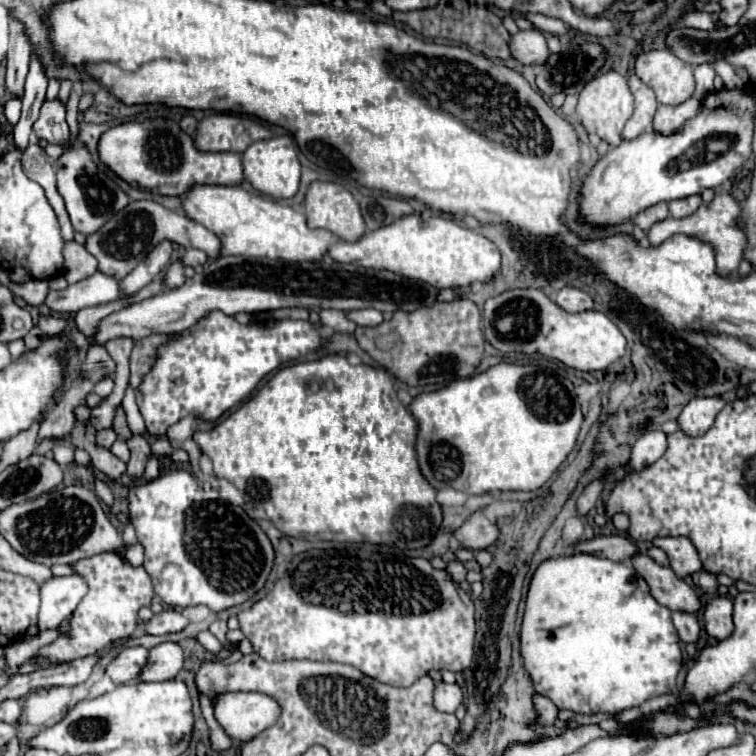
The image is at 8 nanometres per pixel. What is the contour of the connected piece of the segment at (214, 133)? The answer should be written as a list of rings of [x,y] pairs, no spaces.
[[[211,114],[199,122],[195,146],[203,152],[241,154],[249,144],[267,138],[271,138],[271,130],[249,116]]]

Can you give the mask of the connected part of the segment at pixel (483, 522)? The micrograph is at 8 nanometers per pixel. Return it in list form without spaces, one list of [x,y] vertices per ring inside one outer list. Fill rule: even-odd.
[[[475,512],[459,530],[455,530],[455,538],[471,550],[489,548],[499,538],[499,526],[483,516],[483,512]]]

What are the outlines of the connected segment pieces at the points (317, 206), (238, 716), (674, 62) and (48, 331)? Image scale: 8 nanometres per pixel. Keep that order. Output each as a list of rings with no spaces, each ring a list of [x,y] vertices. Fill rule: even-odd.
[[[311,182],[309,190],[305,194],[305,206],[303,208],[307,214],[307,226],[309,228],[325,228],[325,230],[337,234],[337,238],[347,240],[347,242],[355,242],[365,234],[365,222],[361,218],[359,204],[351,196],[351,192],[341,184]]]
[[[229,692],[217,696],[215,718],[225,732],[239,742],[249,742],[279,718],[275,698],[259,692]]]
[[[671,50],[643,52],[635,60],[635,74],[657,94],[661,104],[677,106],[693,96],[693,66],[679,60]]]
[[[43,316],[43,318],[39,320],[39,328],[43,330],[45,336],[55,336],[55,334],[63,332],[65,326],[67,326],[67,320],[63,320],[63,318],[53,318],[53,316],[45,318],[45,316]]]

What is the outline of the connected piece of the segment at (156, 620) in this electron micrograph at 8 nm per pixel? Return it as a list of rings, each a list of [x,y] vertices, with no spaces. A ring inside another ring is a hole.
[[[163,610],[161,614],[155,614],[149,622],[143,624],[143,632],[161,636],[169,632],[181,632],[185,626],[187,626],[187,620],[181,614],[177,614],[175,610]]]

